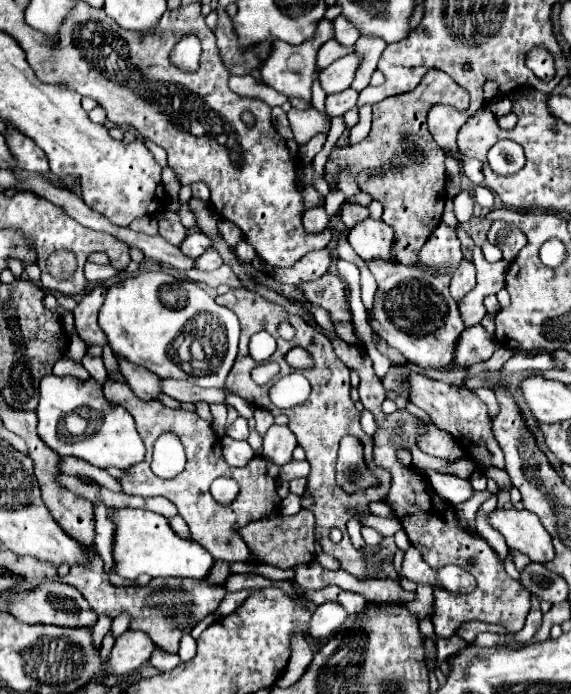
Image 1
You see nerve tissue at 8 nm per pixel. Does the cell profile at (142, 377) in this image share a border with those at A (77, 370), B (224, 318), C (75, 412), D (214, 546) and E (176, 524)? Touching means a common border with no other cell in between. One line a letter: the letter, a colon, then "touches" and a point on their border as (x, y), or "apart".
A: apart
B: touches (141, 366)
C: apart
D: touches (137, 395)
E: apart

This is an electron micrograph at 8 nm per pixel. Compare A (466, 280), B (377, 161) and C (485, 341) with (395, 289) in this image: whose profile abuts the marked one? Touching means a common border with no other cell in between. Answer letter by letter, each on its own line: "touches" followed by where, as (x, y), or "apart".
A: touches (450, 281)
B: touches (418, 251)
C: touches (455, 344)

